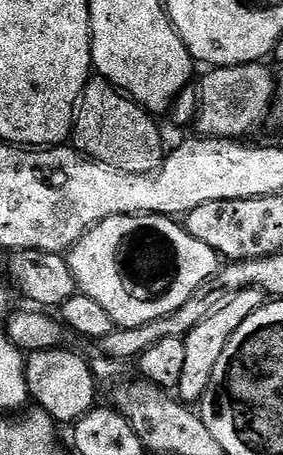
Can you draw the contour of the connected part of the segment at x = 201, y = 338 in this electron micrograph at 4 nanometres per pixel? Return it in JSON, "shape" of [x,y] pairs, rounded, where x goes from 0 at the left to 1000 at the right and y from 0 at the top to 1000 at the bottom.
{"shape":[[[912,633],[848,637],[848,646],[795,659],[746,695],[707,708],[707,716],[693,716],[654,738],[650,769],[664,776],[664,787],[650,793],[650,815],[636,820],[636,840],[622,855],[625,877],[686,884],[671,879],[700,879],[710,870],[717,877],[739,864],[749,813],[763,813],[777,787],[795,782],[806,752],[827,743],[834,725],[848,725],[848,716],[862,716],[862,708],[876,708],[876,699],[905,690],[905,681],[943,675],[943,668],[940,644]]]}

